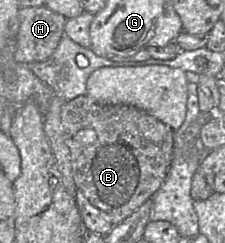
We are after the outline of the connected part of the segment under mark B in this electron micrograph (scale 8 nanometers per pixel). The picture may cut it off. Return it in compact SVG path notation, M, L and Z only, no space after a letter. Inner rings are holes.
M87 95L64 101L61 124L64 141L70 150L72 174L77 189L80 189L90 203L114 226L130 216L160 189L173 153L174 130L167 124L134 106L99 103ZM82 129L94 130L96 140L91 144L77 141L76 134Z

